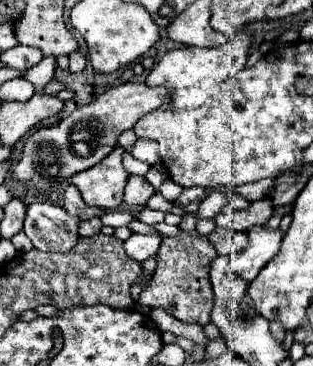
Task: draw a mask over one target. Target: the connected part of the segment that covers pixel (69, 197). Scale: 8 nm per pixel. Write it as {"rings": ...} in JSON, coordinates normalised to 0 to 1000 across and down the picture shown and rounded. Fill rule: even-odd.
{"rings":[[[224,500],[211,511],[211,527],[204,527],[204,566],[217,582],[256,593],[256,598],[294,598],[294,593],[326,593],[339,577],[319,571],[319,566],[288,566],[268,555],[268,544],[256,538],[256,522],[236,516],[236,505]]]}

